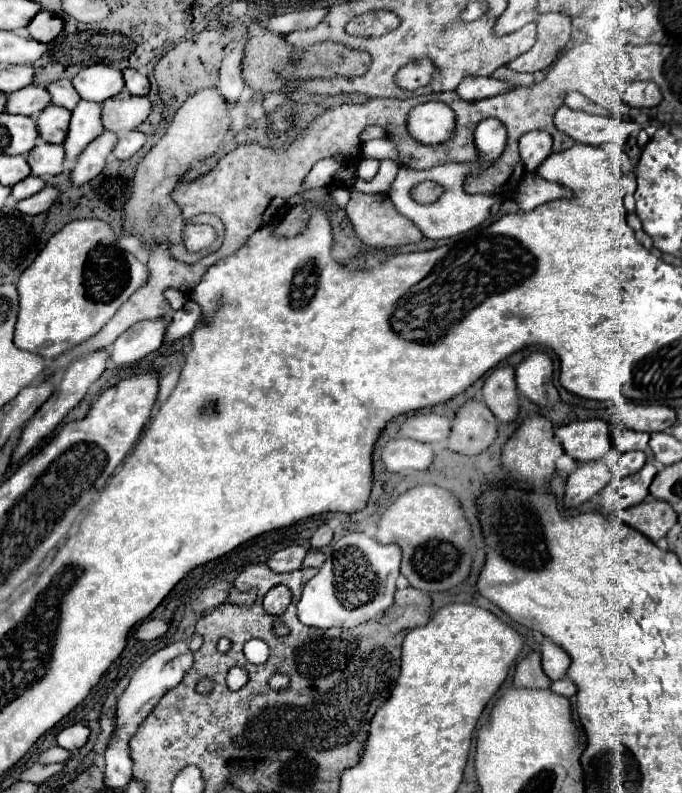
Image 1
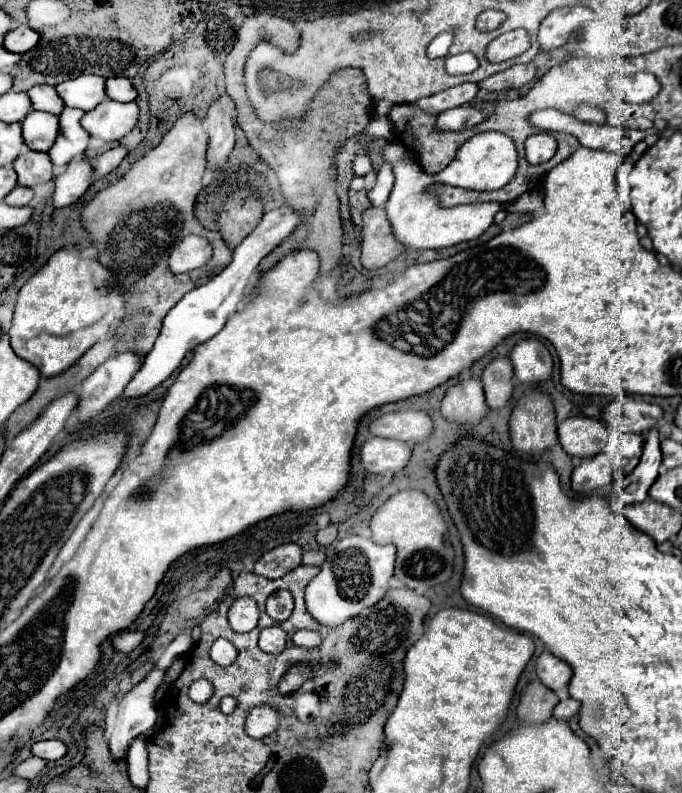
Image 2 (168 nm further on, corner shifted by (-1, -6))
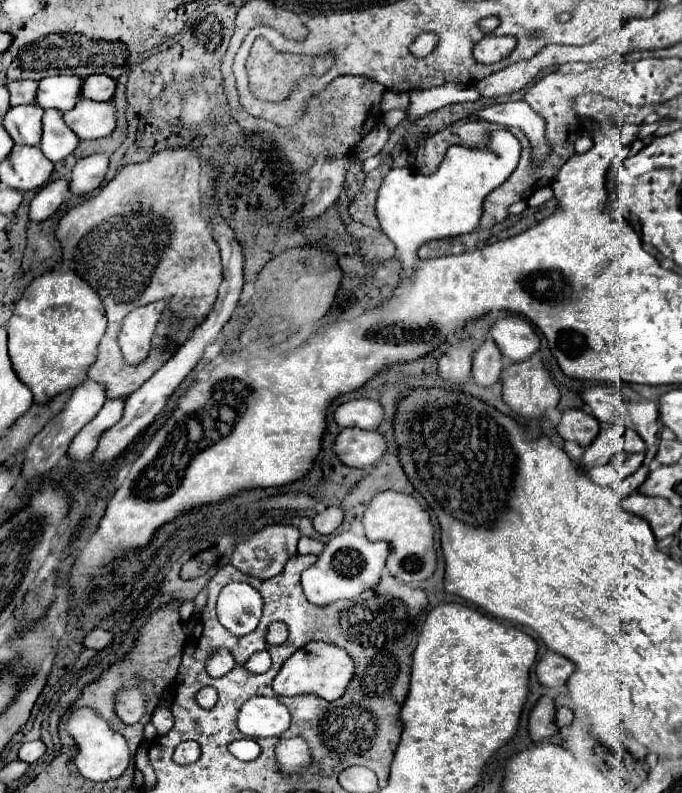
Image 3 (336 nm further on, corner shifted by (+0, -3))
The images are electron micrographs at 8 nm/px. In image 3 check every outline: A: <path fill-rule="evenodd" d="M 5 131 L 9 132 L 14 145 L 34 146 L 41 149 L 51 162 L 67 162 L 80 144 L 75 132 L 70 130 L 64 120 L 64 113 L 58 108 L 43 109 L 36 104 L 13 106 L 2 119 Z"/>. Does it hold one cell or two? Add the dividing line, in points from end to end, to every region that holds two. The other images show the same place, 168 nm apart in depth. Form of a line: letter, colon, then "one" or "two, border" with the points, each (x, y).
A: two, border (45, 109), (42, 116), (41, 137), (38, 146)

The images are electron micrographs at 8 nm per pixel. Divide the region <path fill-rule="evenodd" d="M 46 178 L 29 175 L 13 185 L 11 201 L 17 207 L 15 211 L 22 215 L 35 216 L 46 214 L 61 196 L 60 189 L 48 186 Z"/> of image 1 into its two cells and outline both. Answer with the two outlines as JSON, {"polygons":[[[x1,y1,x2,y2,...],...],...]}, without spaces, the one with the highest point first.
{"polygons":[[[29,175,29,177,22,179,16,185,13,185,11,192,11,201,16,203,22,199,27,199,35,193,39,193,42,189,45,188,46,178,36,177]],[[46,185,39,193,14,203,14,206,17,207,15,211,28,216,46,214,46,211,58,201,59,196,61,196,60,189]]]}

